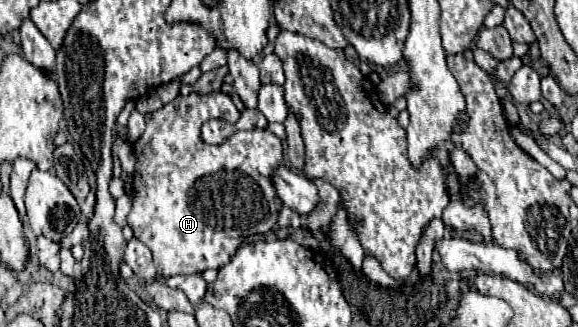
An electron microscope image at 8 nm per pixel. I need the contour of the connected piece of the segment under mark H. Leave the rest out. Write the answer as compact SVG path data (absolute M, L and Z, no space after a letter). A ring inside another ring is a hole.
M179 95L161 109L145 115L145 119L147 129L133 145L135 173L129 225L135 237L151 249L159 277L165 279L171 275L195 275L203 273L205 269L219 269L231 259L231 253L235 253L235 249L247 241L247 237L261 237L277 225L277 215L283 203L279 201L275 187L271 185L271 169L283 163L281 139L265 129L235 131L221 145L199 143L199 131L205 121L223 119L231 125L237 123L239 111L229 95Z

